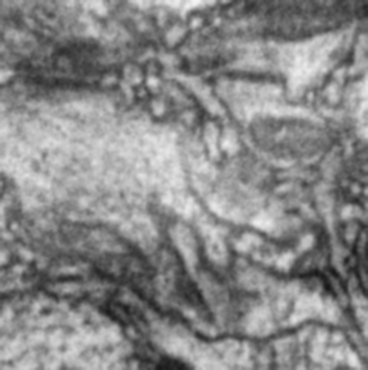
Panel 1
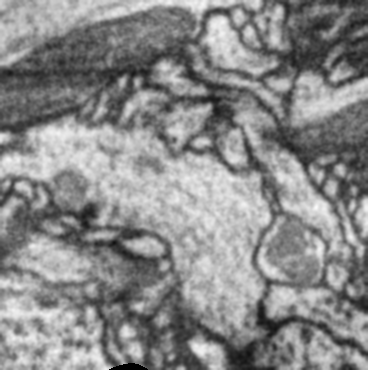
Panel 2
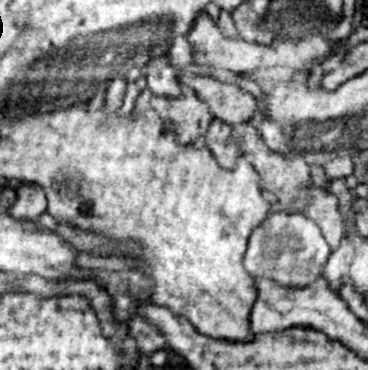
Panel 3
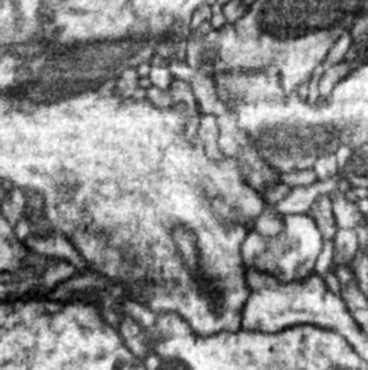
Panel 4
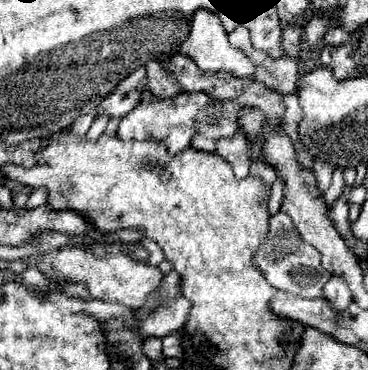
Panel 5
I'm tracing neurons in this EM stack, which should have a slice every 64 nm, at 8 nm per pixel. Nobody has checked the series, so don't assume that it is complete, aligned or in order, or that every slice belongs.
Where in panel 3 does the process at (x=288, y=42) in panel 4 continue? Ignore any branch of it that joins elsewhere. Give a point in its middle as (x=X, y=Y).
(x=300, y=20)

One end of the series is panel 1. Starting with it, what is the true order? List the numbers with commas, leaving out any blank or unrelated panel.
1, 4, 3, 2, 5

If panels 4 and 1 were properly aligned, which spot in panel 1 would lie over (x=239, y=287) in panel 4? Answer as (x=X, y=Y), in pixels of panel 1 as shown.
(x=238, y=290)

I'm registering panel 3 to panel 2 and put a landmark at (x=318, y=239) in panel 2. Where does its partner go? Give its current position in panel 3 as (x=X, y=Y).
(x=320, y=238)

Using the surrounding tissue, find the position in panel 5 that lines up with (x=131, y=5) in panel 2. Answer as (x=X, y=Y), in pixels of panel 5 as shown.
(x=133, y=7)

